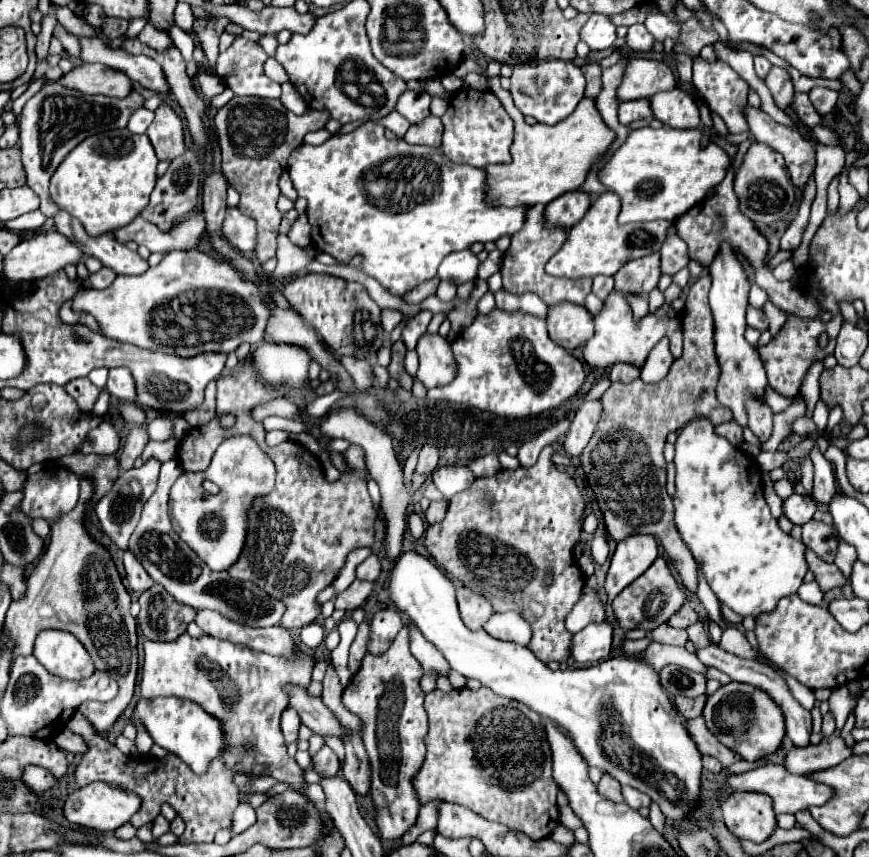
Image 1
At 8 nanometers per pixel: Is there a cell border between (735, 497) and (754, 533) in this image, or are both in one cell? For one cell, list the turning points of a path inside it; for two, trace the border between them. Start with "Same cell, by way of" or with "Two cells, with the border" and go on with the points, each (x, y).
Same cell, by way of (736, 515)

